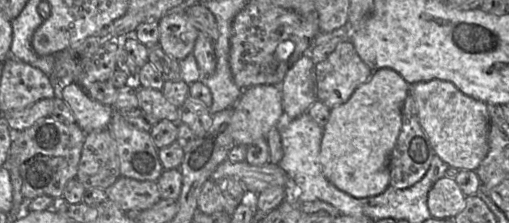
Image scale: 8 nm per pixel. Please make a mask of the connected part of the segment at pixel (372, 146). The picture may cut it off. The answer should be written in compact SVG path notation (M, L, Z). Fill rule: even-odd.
M381 68L360 85L343 104L330 111L323 128L320 163L324 176L355 198L383 193L389 186L390 156L402 125L402 109L410 85L395 70Z

